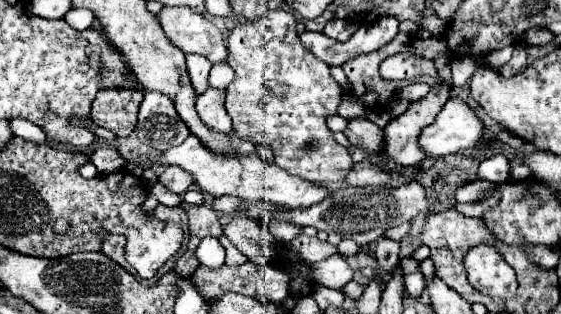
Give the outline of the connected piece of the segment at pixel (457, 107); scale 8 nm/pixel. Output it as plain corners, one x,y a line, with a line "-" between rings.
450,98
436,114
436,120
422,128
418,144
424,156
444,158
448,154
466,152
482,142
482,120
460,98

